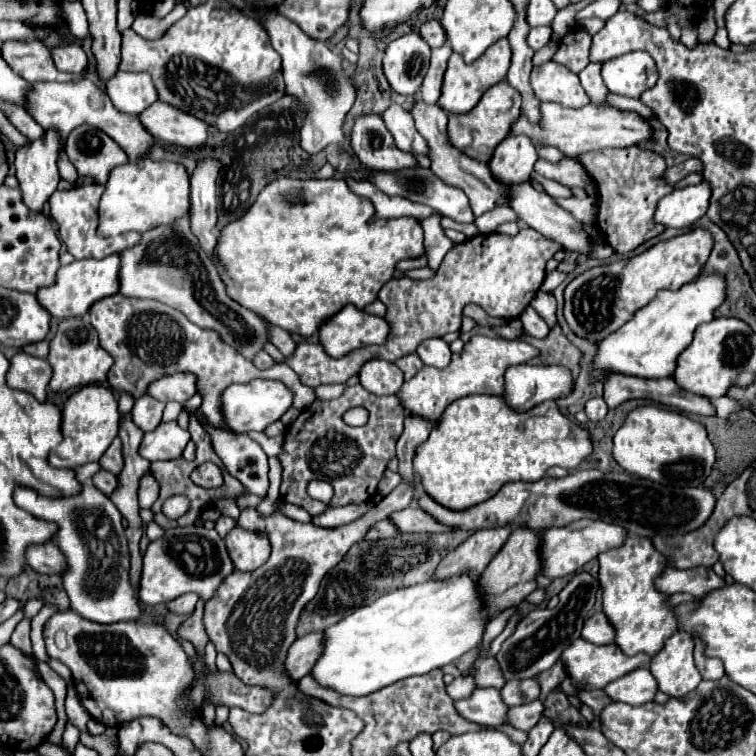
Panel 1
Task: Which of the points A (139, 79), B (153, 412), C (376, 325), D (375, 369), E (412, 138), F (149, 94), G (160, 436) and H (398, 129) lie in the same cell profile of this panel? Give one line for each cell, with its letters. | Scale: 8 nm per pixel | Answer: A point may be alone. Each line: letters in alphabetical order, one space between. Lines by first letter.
A F
B
C
D
E H
G

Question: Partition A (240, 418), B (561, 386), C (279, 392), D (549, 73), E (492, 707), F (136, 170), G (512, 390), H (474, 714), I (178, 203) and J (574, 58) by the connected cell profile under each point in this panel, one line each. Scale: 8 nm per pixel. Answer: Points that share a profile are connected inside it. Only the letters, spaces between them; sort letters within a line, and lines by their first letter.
A C
B G
D
E H
F I
J

